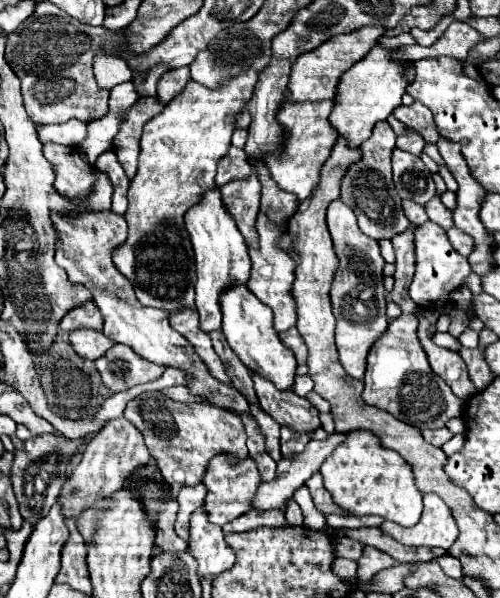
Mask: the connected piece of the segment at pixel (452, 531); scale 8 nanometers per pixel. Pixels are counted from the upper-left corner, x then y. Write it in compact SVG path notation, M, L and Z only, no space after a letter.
M436 494L424 496L424 512L416 526L405 528L394 522L384 522L382 530L400 544L436 546L446 552L458 536L458 526L452 518L450 508Z

